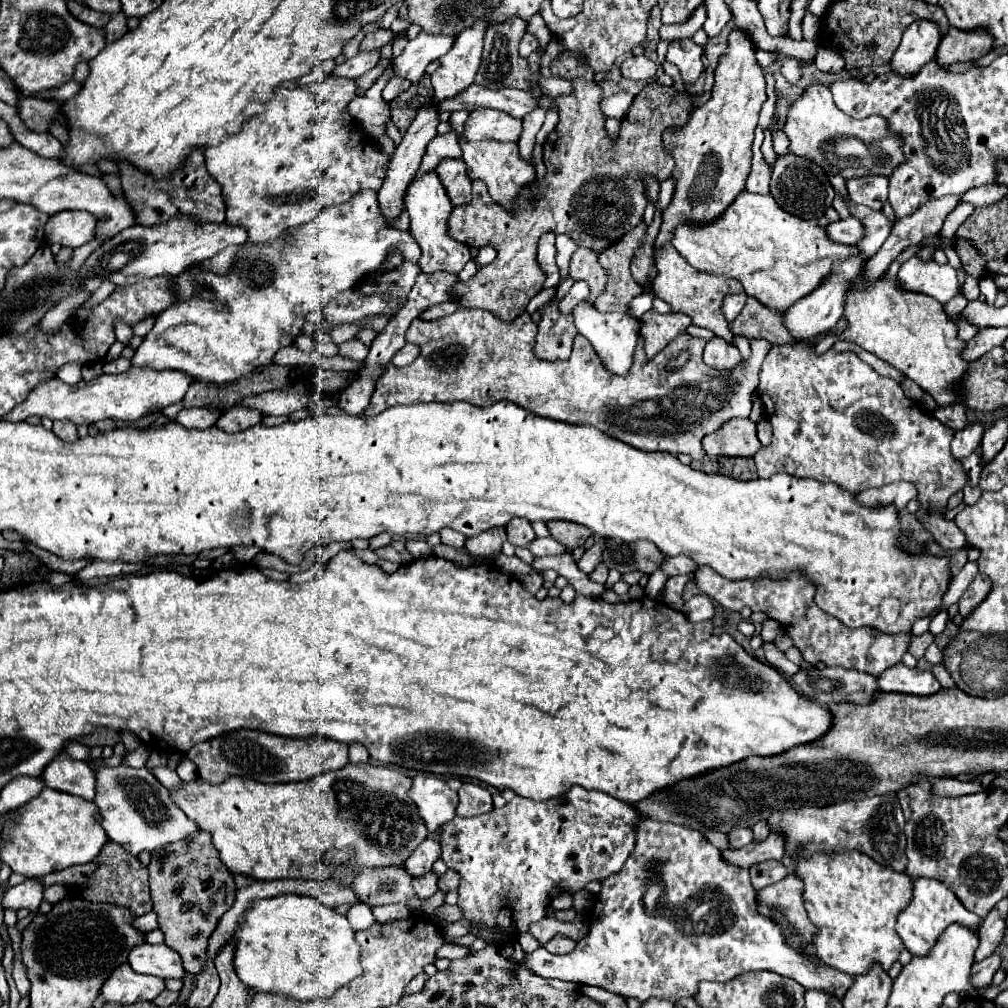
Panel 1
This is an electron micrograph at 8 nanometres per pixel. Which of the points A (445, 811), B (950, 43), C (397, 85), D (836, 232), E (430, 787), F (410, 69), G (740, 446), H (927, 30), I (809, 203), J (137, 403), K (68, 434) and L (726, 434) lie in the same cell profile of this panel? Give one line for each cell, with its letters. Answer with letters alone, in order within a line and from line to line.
A E
B
C
D
F
G L
H
I
J
K

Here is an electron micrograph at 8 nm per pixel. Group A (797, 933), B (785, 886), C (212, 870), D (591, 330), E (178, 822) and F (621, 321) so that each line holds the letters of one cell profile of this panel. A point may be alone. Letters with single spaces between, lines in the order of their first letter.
A B
C
D F
E

